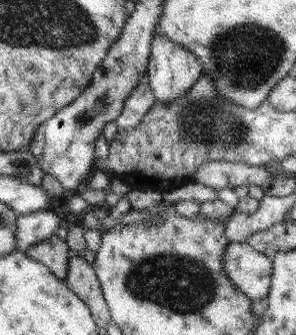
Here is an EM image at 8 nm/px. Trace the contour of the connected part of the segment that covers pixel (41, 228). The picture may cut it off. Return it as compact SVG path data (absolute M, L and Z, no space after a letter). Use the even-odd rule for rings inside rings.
M52 209L20 214L16 219L17 250L25 252L36 243L48 240L63 224L67 222L60 219Z

